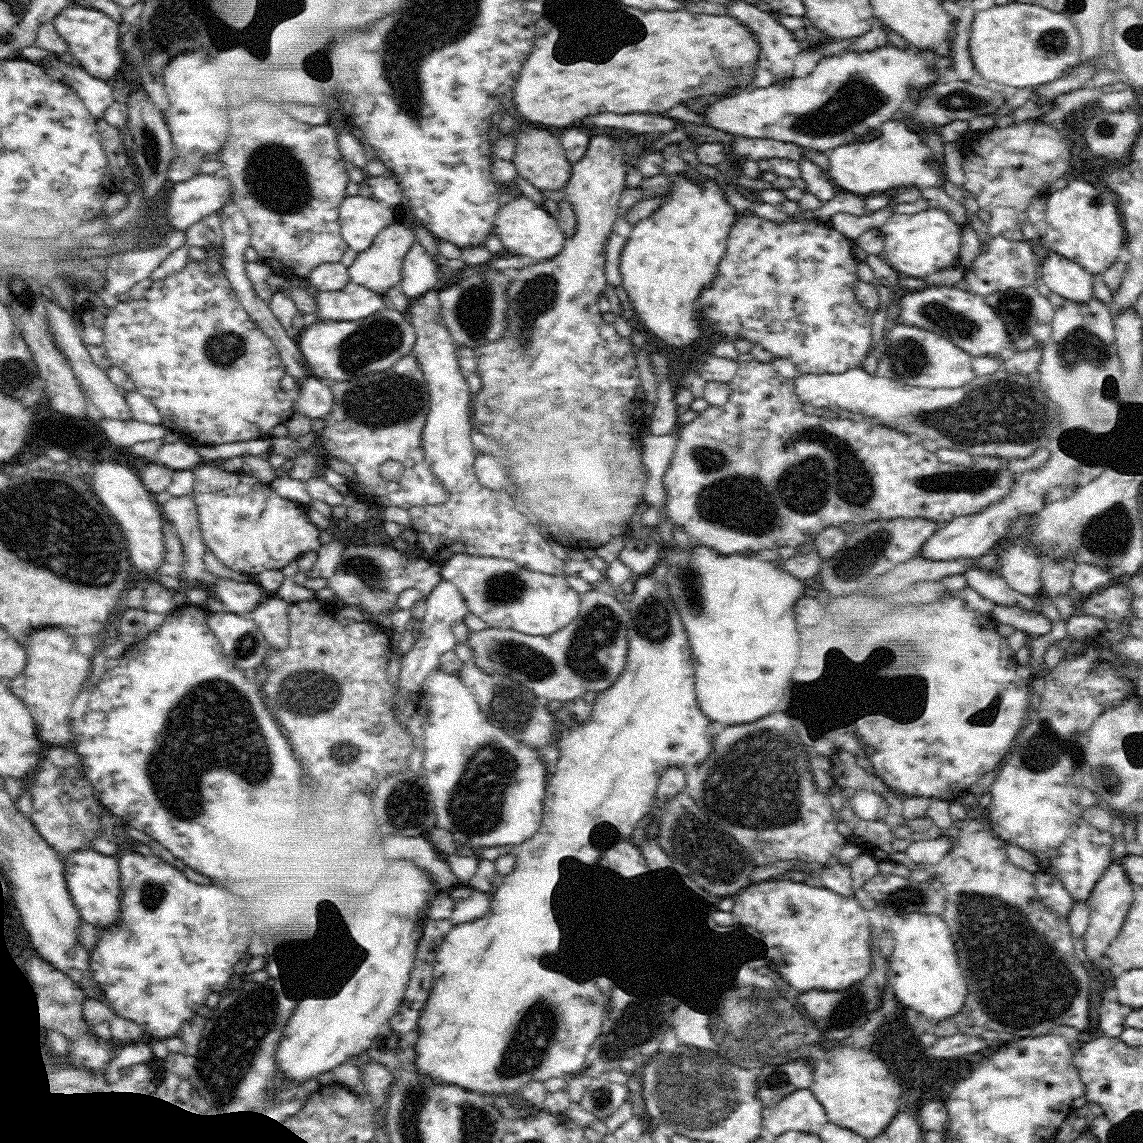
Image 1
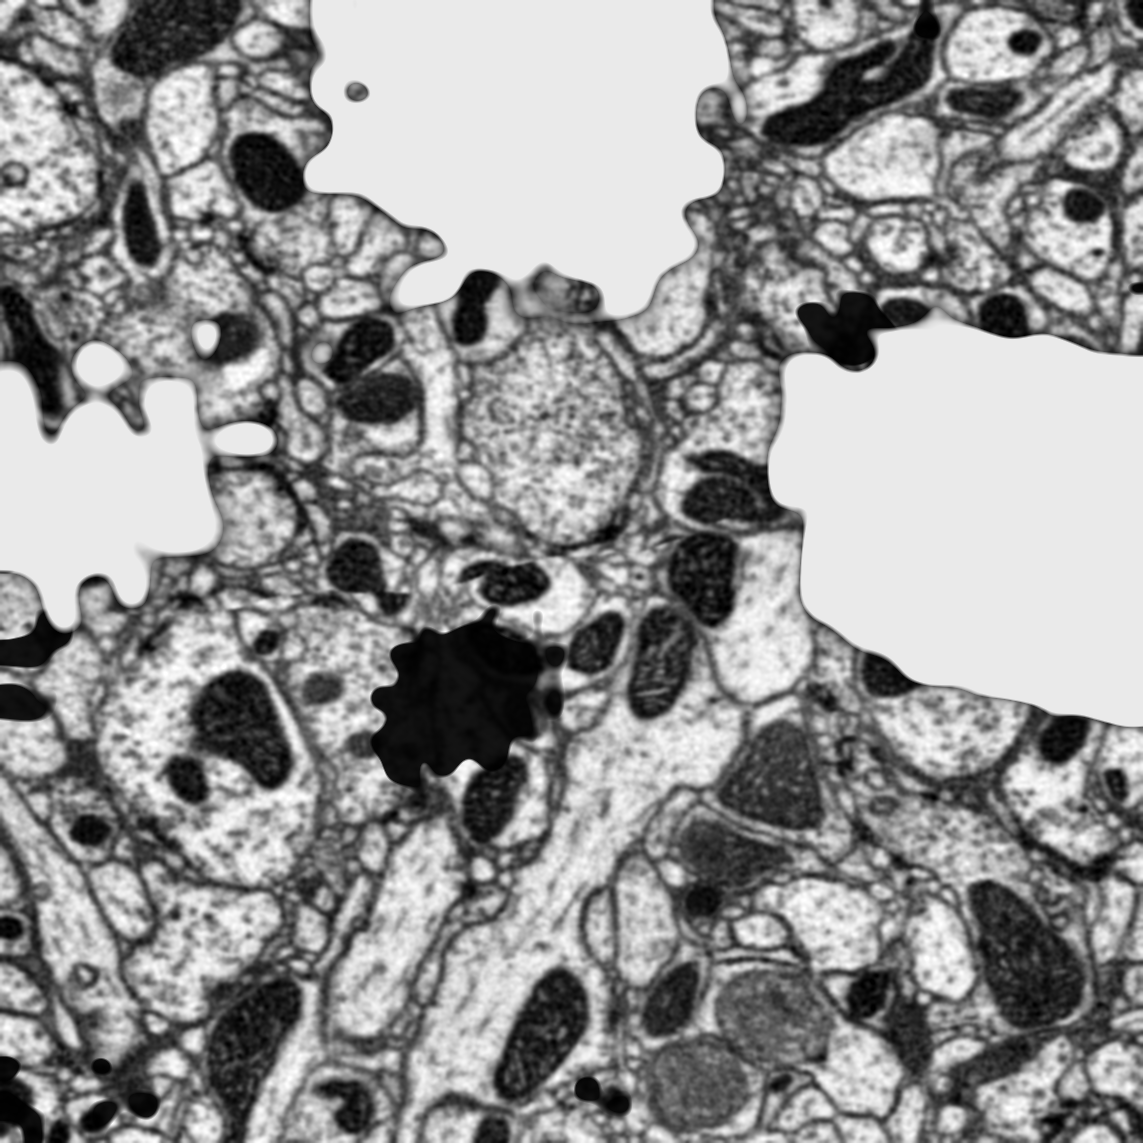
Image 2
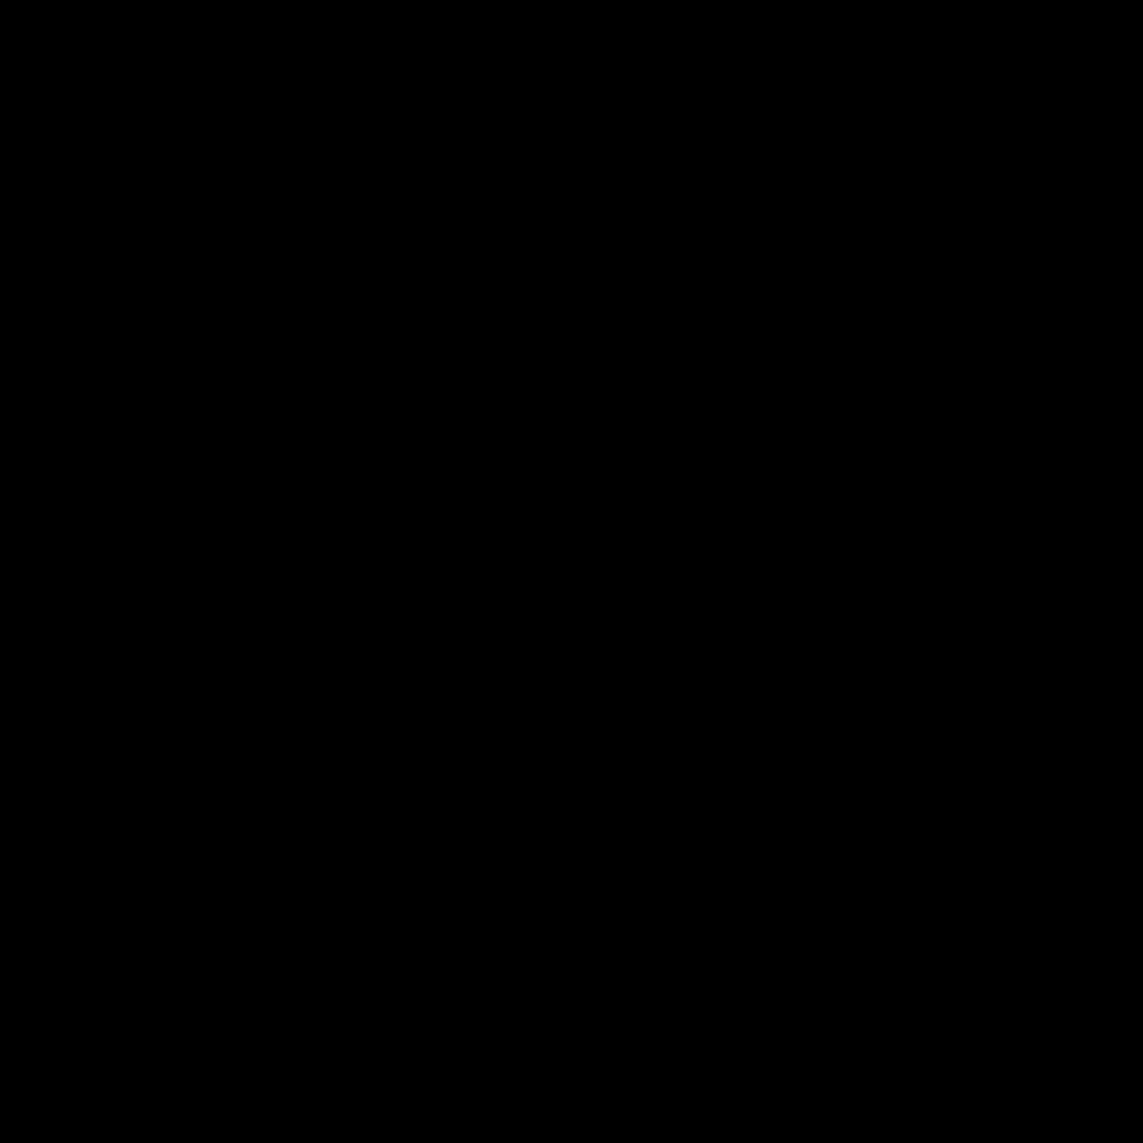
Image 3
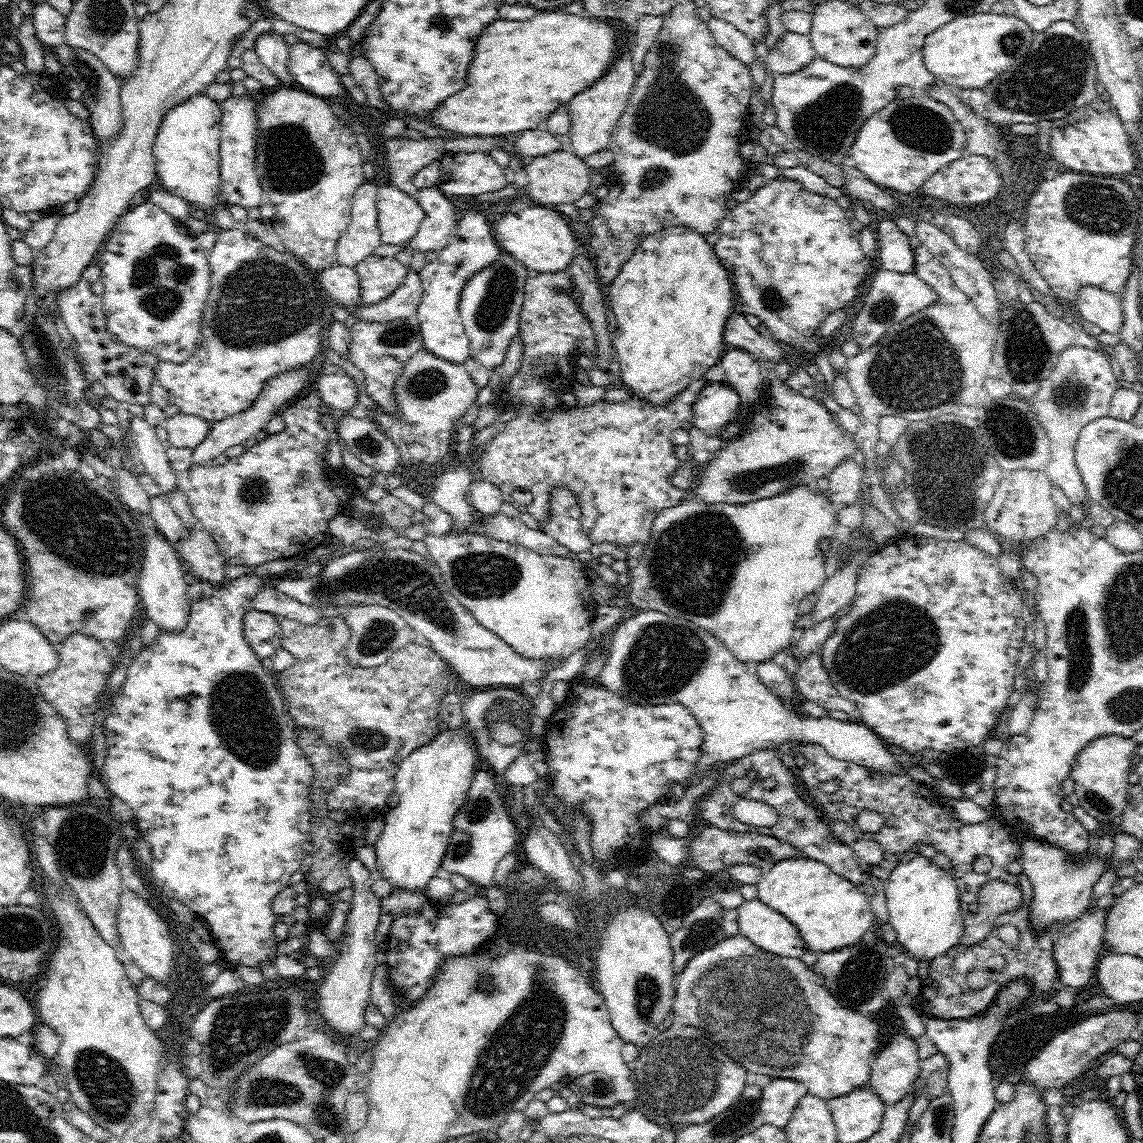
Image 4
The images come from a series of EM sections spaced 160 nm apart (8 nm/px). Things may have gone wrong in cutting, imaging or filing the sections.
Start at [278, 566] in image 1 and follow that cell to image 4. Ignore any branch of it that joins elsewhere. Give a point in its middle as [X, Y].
[273, 502]

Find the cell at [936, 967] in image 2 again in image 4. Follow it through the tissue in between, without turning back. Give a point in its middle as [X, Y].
[923, 906]

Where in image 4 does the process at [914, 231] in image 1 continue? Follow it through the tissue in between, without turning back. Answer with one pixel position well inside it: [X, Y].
[897, 250]

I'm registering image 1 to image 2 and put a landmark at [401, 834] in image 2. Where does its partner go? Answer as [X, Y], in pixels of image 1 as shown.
[388, 836]

